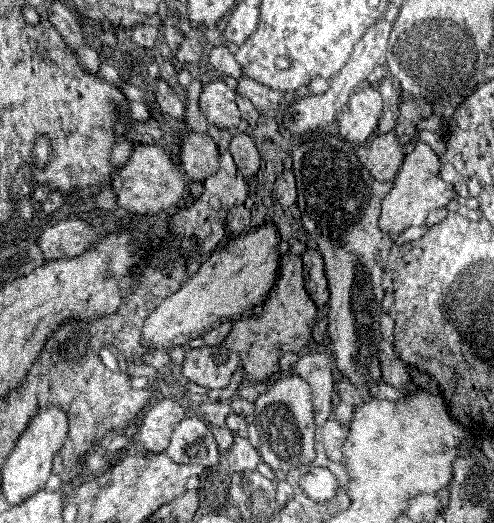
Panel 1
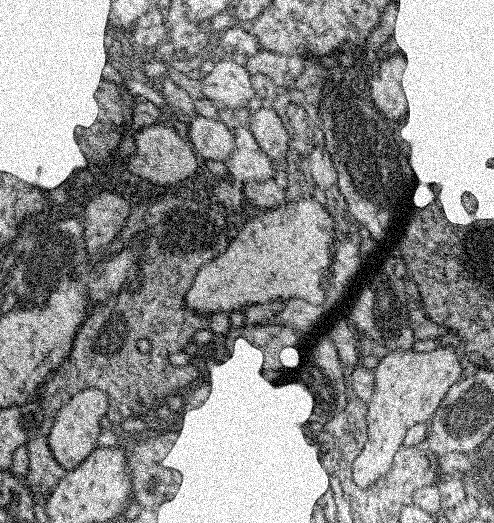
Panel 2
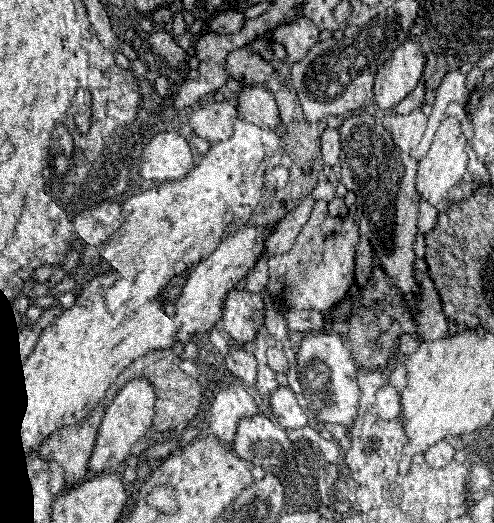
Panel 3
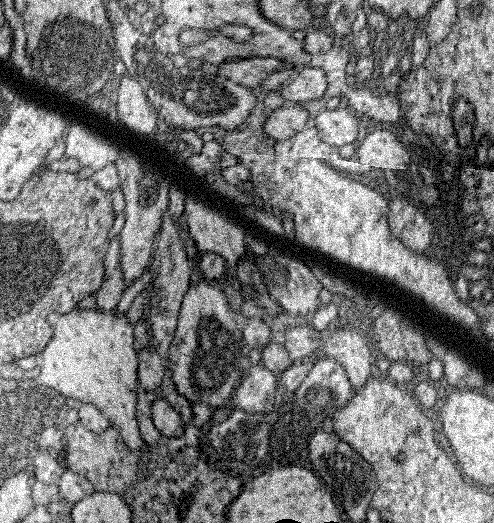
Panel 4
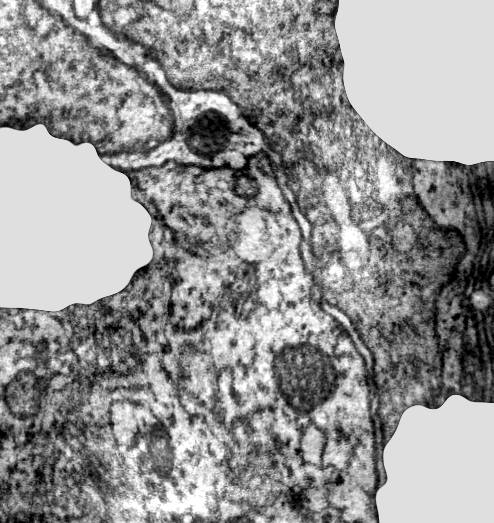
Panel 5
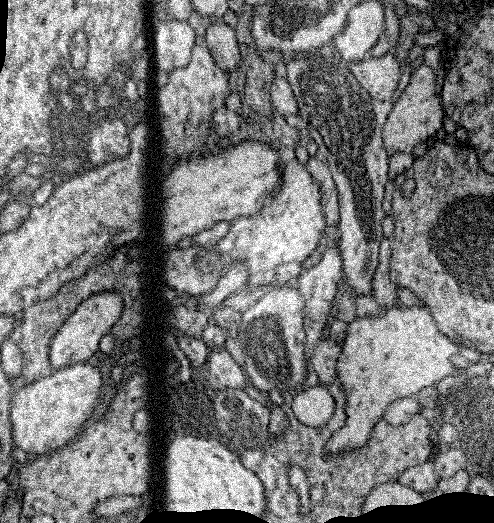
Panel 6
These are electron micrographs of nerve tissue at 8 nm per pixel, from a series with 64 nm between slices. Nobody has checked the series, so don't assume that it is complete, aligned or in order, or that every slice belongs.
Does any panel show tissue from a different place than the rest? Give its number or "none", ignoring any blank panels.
5

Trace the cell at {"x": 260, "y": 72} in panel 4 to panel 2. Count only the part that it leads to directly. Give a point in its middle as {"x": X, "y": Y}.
{"x": 284, "y": 70}

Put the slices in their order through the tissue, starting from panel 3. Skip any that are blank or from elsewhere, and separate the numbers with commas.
3, 4, 6, 1, 2

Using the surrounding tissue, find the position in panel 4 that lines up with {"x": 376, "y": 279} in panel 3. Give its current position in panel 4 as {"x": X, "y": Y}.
{"x": 165, "y": 217}

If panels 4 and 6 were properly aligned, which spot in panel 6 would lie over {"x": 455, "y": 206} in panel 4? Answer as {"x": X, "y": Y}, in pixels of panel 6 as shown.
{"x": 61, "y": 124}

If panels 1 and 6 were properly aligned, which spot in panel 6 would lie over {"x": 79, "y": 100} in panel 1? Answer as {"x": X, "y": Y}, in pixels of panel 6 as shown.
{"x": 111, "y": 7}

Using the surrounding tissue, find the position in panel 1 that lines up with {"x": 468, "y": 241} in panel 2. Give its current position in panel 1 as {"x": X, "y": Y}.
{"x": 467, "y": 272}

